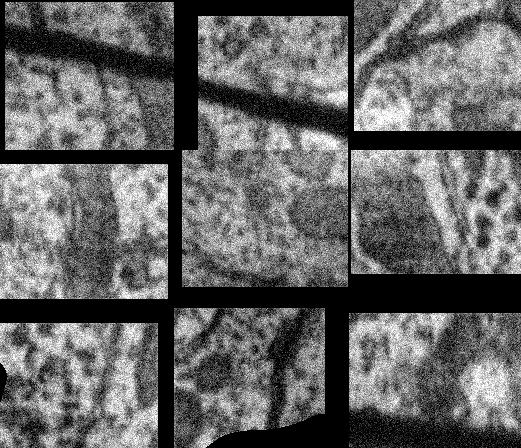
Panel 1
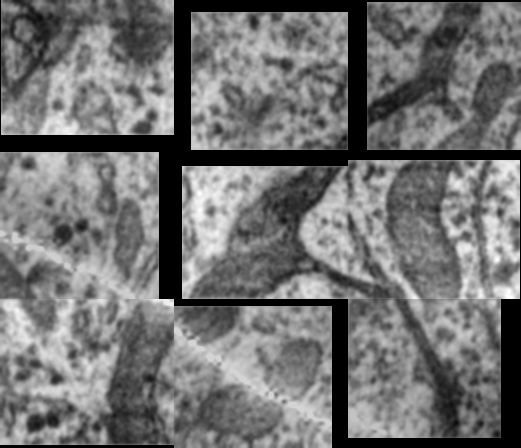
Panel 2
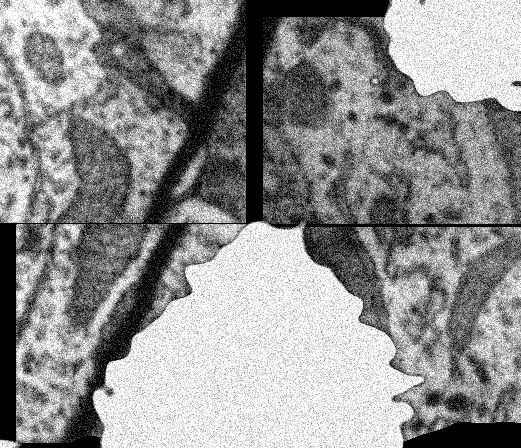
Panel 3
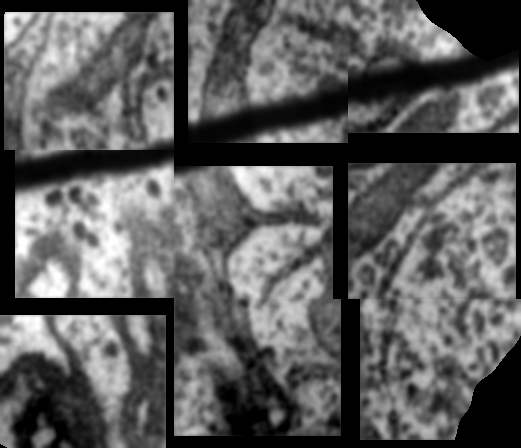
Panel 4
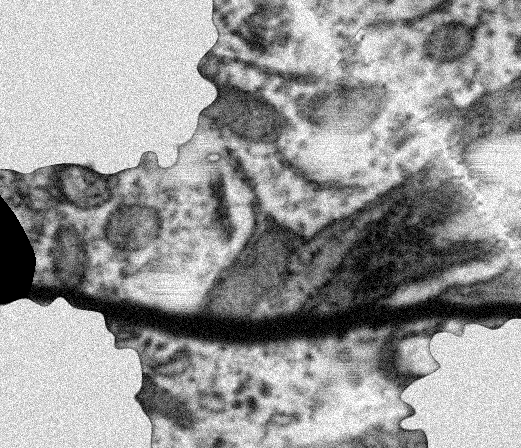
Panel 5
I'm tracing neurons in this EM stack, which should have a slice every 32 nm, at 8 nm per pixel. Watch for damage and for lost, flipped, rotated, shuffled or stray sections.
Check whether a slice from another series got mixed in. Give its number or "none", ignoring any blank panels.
none

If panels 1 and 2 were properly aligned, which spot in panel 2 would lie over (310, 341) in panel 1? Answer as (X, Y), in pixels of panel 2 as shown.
(423, 382)

